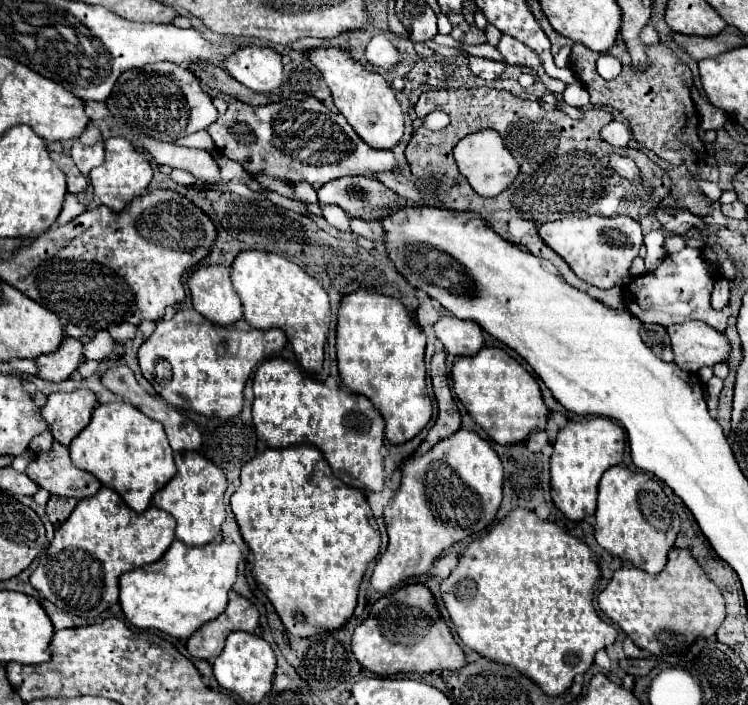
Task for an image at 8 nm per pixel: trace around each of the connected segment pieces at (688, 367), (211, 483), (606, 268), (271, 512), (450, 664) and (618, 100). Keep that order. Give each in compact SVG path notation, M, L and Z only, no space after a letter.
M686 321L668 327L676 365L682 371L696 373L702 367L714 367L730 357L732 345L726 335L700 321Z
M182 451L174 455L178 473L176 477L154 495L154 505L168 511L176 519L176 539L186 545L206 545L220 539L220 525L224 523L224 491L226 477L212 461L196 451Z
M566 217L560 221L544 223L540 227L540 237L544 243L554 249L568 265L570 269L586 283L598 287L598 289L610 289L610 287L622 287L622 281L628 277L628 269L638 257L638 251L642 247L642 229L640 223L626 217Z
M304 443L304 445L292 445L292 447L284 447L284 449L266 449L262 455L256 455L248 463L244 463L242 475L240 475L240 487L234 491L234 495L230 499L230 507L234 511L234 517L236 517L238 525L240 525L240 533L244 537L246 545L254 553L254 571L252 571L252 575L254 575L256 583L260 585L262 593L274 605L274 609L280 615L284 627L296 637L310 637L310 635L316 635L320 631L340 629L342 625L346 625L346 621L354 613L356 599L358 599L358 587L360 587L360 581L362 581L362 577L366 573L366 567L380 551L380 533L378 533L376 519L374 519L374 515L372 515L372 511L368 507L368 501L366 501L364 493L360 489L354 489L354 487L348 487L346 483L342 483L332 473L332 469L328 467L328 461L320 453L320 449L316 449L314 445Z
M422 583L404 585L380 597L370 617L354 629L352 653L364 669L380 677L398 673L442 673L444 669L460 669L466 665L462 647L444 623L434 595Z
M618 41L614 47L608 49L608 55L614 55L622 63L622 73L606 81L596 71L596 59L598 53L590 51L588 47L574 43L572 55L568 67L576 73L576 77L586 85L586 91L590 93L592 105L608 105L624 115L624 119L630 123L632 137L644 145L646 149L654 151L660 159L682 165L684 161L706 161L706 149L698 137L700 127L700 115L696 111L696 105L690 97L690 69L674 57L674 53L666 45L646 45L646 69L638 71L632 67L632 59L628 53L628 45L624 41Z

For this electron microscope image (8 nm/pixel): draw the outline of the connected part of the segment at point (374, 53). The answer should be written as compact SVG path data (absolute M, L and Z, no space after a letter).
M374 35L374 39L368 43L368 49L366 49L366 59L370 65L376 65L376 67L382 67L382 69L390 69L398 63L404 63L406 59L410 59L406 53L398 53L390 41L386 39L386 35Z

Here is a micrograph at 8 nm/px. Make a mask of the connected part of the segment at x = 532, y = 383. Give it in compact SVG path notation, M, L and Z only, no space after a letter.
M482 347L474 357L458 357L452 367L452 387L470 417L500 445L514 445L520 441L526 441L528 435L536 431L544 431L548 407L542 401L540 387L536 379L516 361L512 359L504 349L498 347Z

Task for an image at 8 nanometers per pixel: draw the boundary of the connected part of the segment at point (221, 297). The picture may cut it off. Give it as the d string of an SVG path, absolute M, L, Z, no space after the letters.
M222 265L198 267L188 277L194 309L218 325L242 319L242 303L230 283L230 271Z

